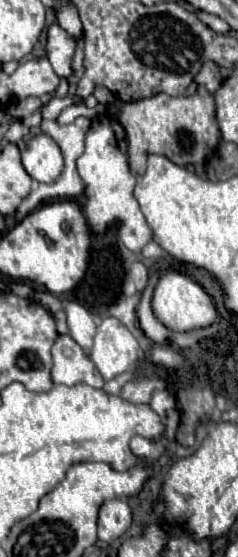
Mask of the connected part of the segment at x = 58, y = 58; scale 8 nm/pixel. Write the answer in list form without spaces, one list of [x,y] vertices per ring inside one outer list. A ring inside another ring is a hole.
[[[58,23],[48,25],[48,43],[46,43],[46,53],[52,63],[52,69],[58,77],[68,79],[72,77],[72,57],[76,51],[76,41],[74,35],[70,35],[66,29],[62,29]]]

